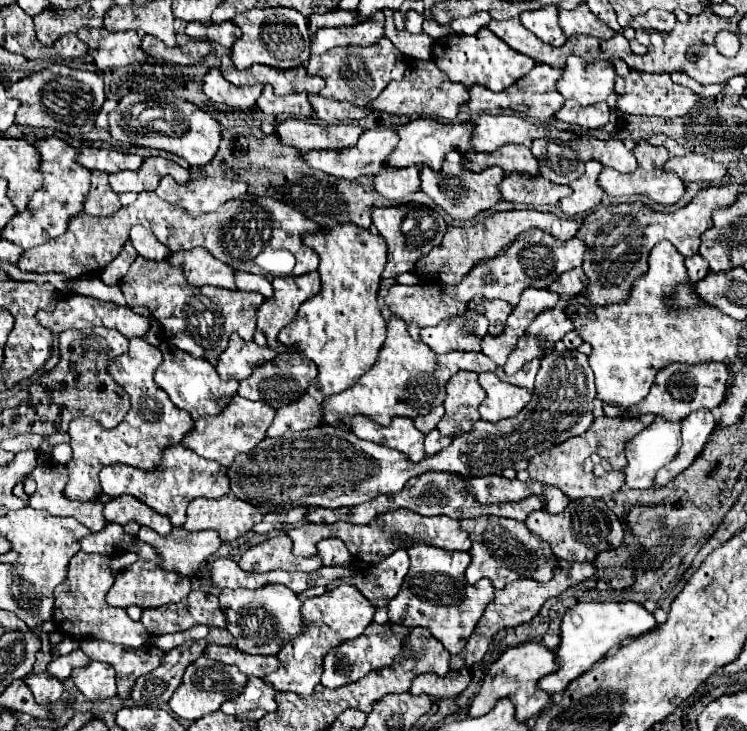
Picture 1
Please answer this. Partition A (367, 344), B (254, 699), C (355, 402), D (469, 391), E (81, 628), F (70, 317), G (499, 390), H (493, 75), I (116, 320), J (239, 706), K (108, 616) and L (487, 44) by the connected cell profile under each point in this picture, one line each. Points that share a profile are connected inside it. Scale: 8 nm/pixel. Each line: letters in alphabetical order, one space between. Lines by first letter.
A
B J
C
D
E K
F I
G
H L

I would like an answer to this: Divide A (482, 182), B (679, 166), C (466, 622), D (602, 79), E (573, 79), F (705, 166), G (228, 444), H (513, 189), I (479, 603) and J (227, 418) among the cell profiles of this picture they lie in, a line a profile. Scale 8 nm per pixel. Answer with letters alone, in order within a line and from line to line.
A
B F
C I
D E
G J
H

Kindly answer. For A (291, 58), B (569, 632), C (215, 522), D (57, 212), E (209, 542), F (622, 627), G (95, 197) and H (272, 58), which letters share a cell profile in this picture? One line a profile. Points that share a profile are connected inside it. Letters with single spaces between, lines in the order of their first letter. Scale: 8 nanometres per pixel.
A H
B F
C
D
E
G

